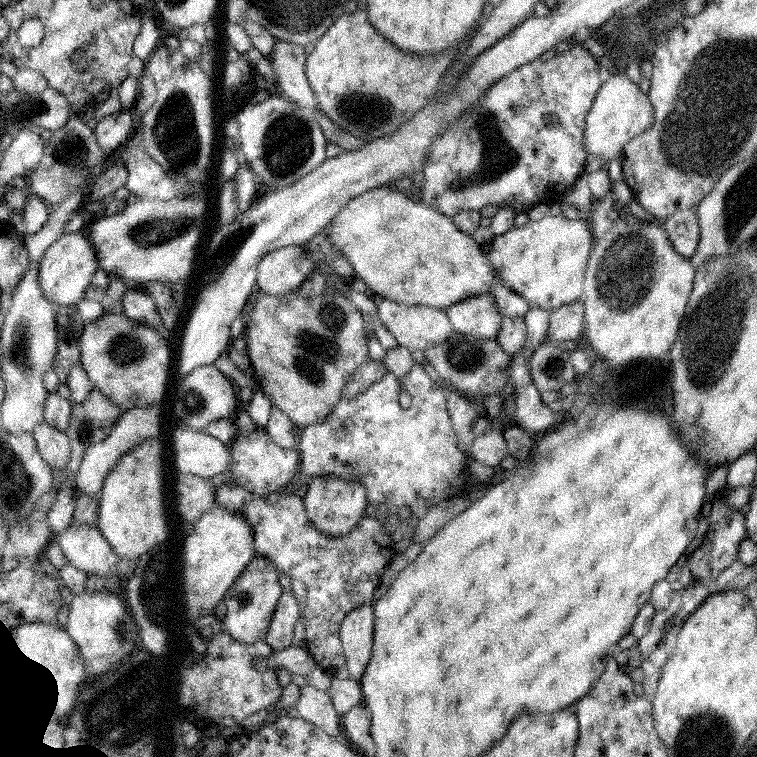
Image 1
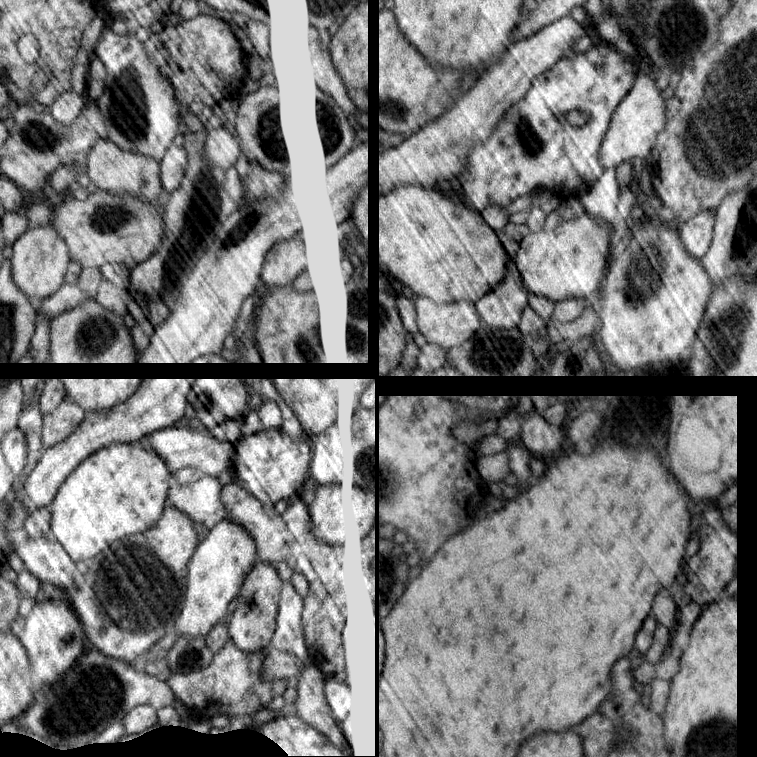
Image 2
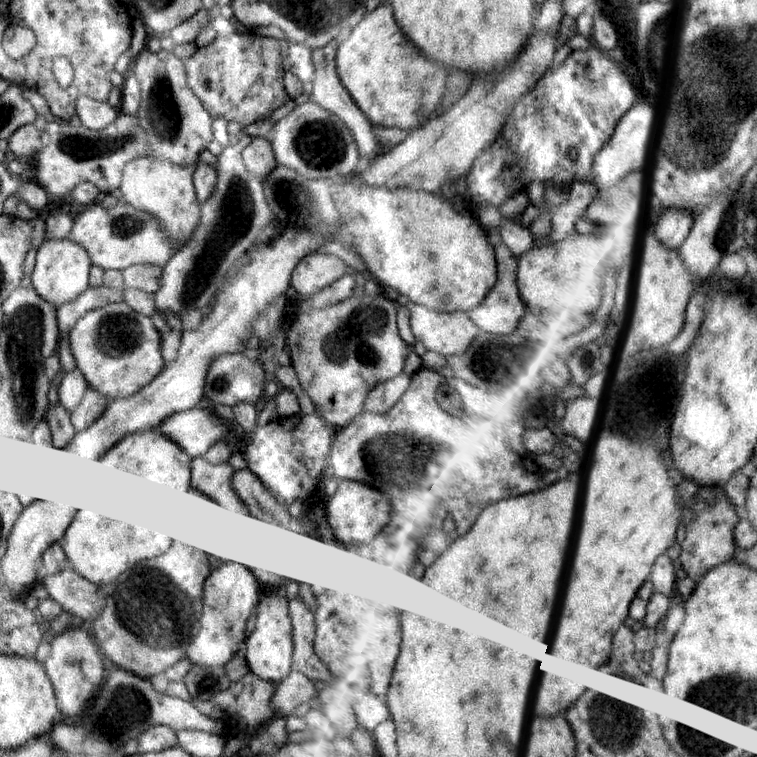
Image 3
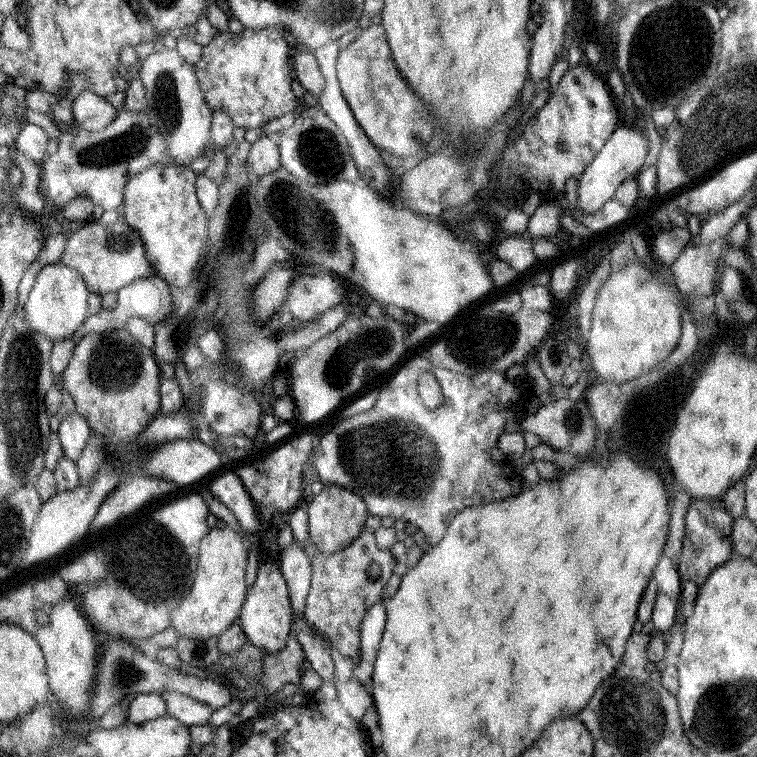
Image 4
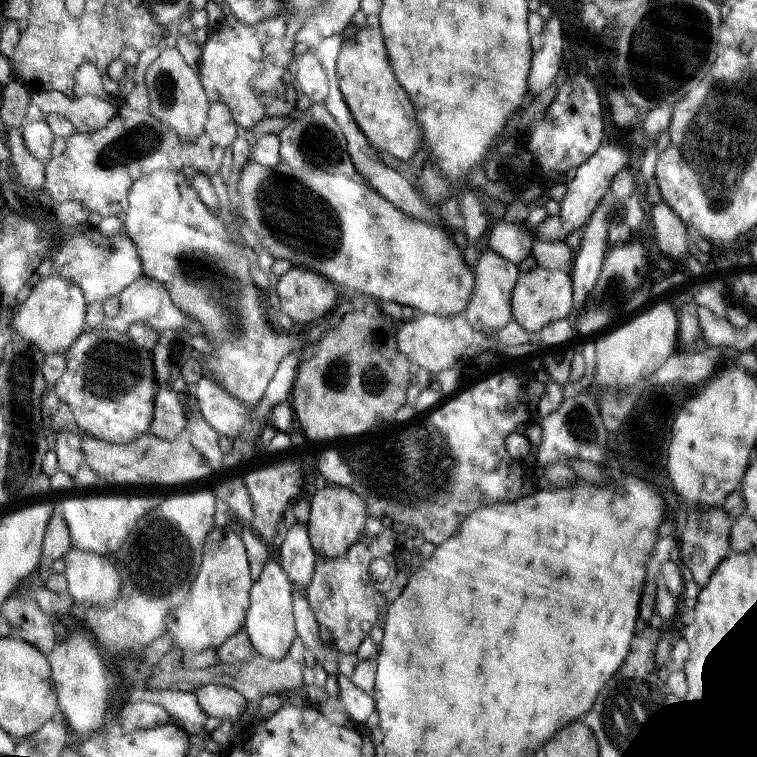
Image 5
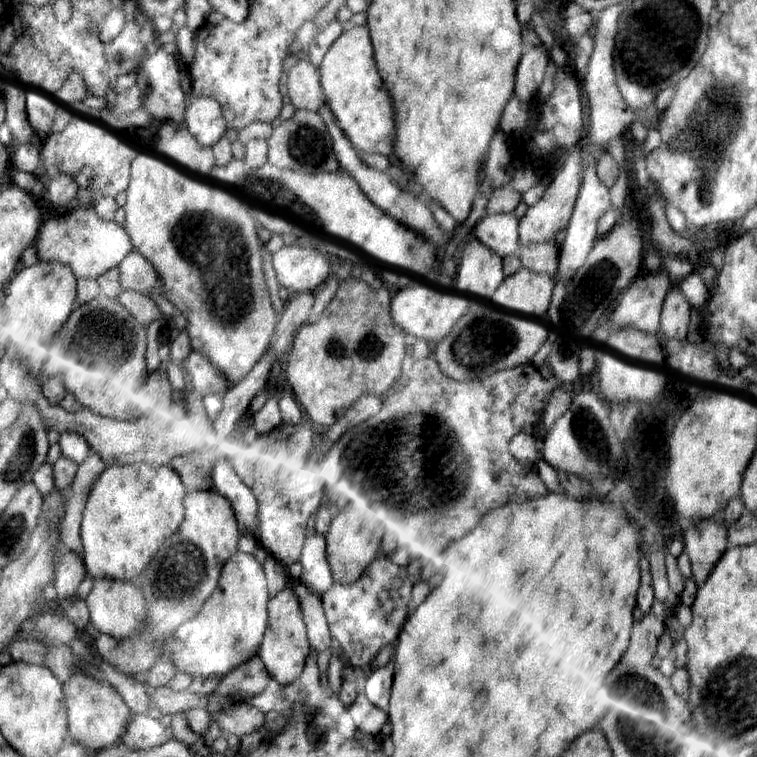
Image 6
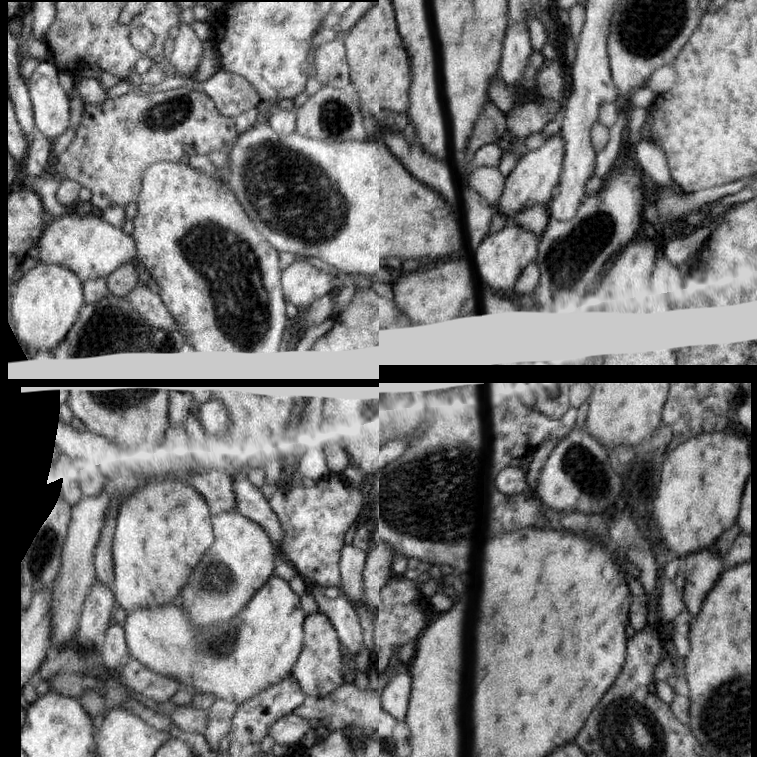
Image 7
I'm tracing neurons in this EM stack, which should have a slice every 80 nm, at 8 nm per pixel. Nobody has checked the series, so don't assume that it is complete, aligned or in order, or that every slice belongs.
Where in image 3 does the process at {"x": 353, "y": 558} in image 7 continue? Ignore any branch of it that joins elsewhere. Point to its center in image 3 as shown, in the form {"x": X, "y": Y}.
{"x": 306, "y": 662}

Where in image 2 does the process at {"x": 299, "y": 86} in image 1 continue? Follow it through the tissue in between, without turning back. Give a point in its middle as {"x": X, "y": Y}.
{"x": 318, "y": 56}

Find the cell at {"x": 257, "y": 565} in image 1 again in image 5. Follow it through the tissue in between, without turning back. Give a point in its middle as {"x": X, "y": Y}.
{"x": 270, "y": 626}

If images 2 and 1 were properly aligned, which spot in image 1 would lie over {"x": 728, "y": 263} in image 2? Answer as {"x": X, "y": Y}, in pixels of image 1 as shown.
{"x": 715, "y": 267}

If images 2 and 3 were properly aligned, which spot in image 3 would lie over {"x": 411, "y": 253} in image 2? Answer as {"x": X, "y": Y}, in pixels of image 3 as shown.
{"x": 403, "y": 258}

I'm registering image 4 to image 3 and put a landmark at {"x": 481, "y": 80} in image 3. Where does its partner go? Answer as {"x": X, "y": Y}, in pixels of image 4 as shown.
{"x": 472, "y": 115}

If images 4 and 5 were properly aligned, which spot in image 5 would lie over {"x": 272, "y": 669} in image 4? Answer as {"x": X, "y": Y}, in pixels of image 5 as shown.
{"x": 275, "y": 668}

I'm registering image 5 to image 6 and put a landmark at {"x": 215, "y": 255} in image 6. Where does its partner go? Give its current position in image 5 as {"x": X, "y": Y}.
{"x": 220, "y": 287}

